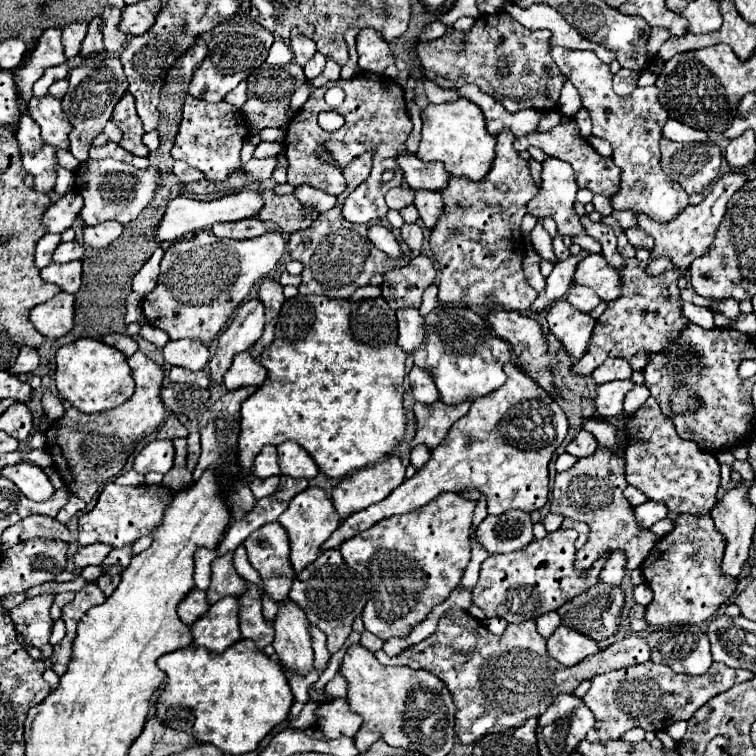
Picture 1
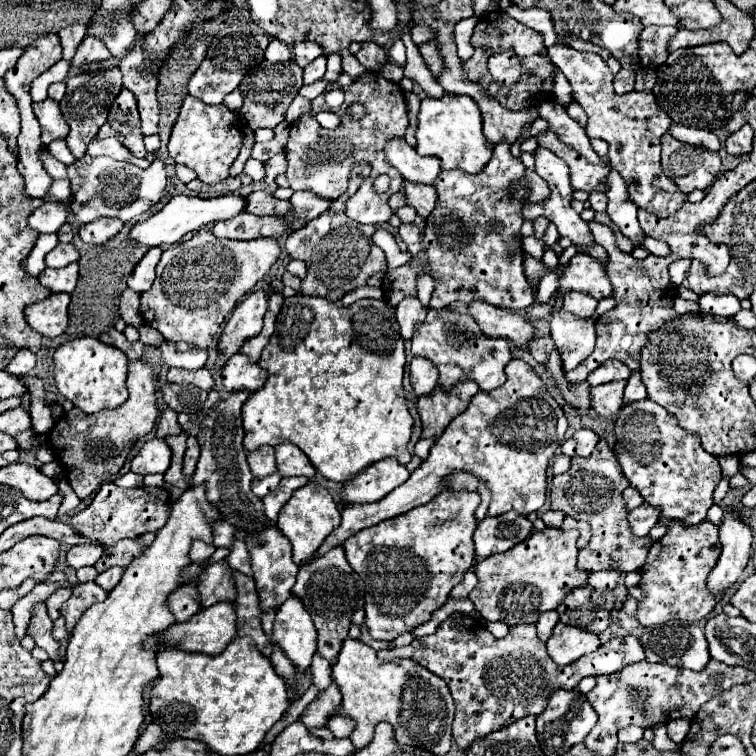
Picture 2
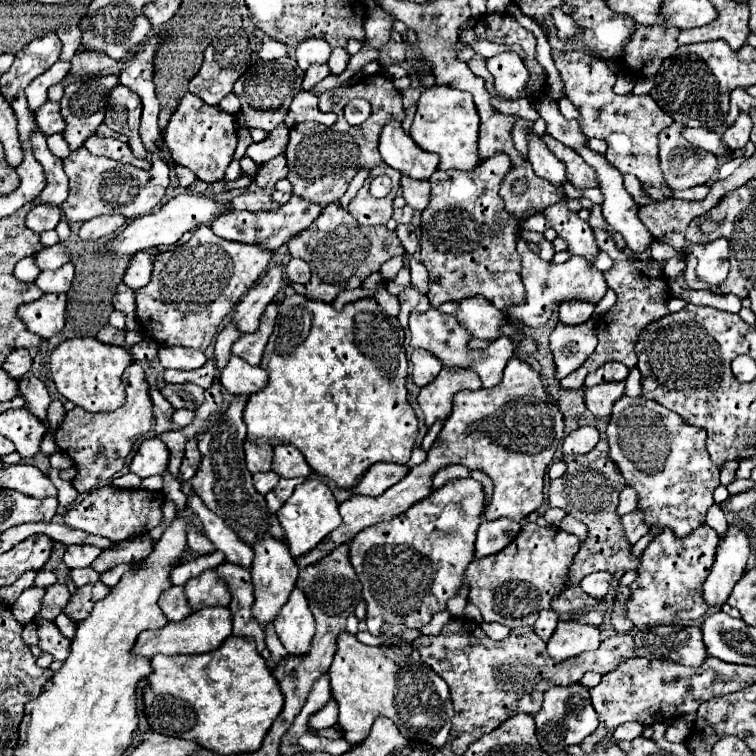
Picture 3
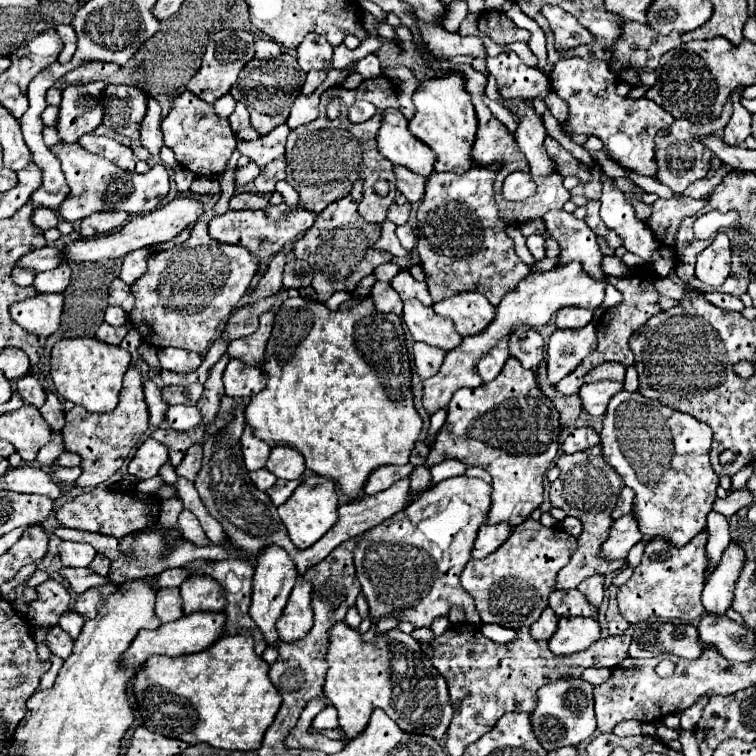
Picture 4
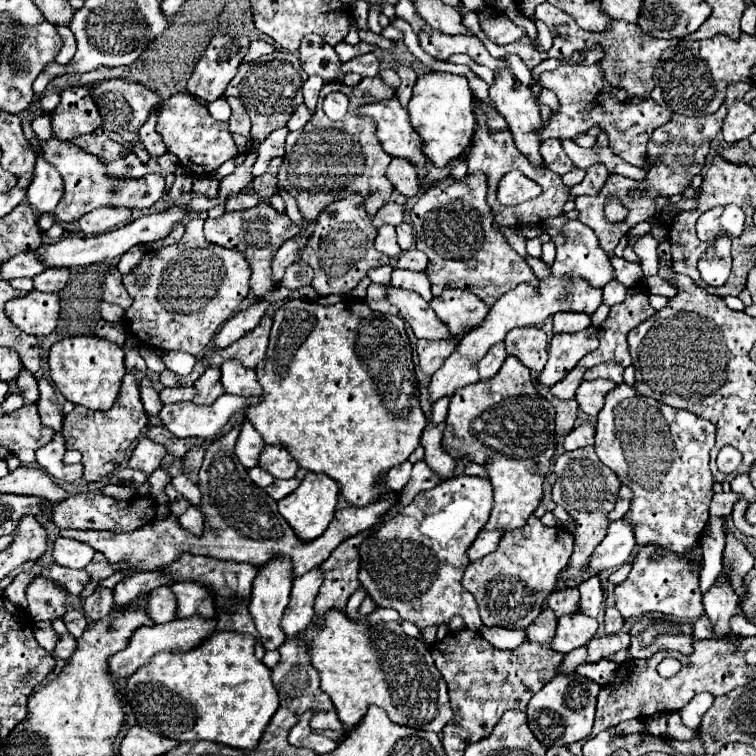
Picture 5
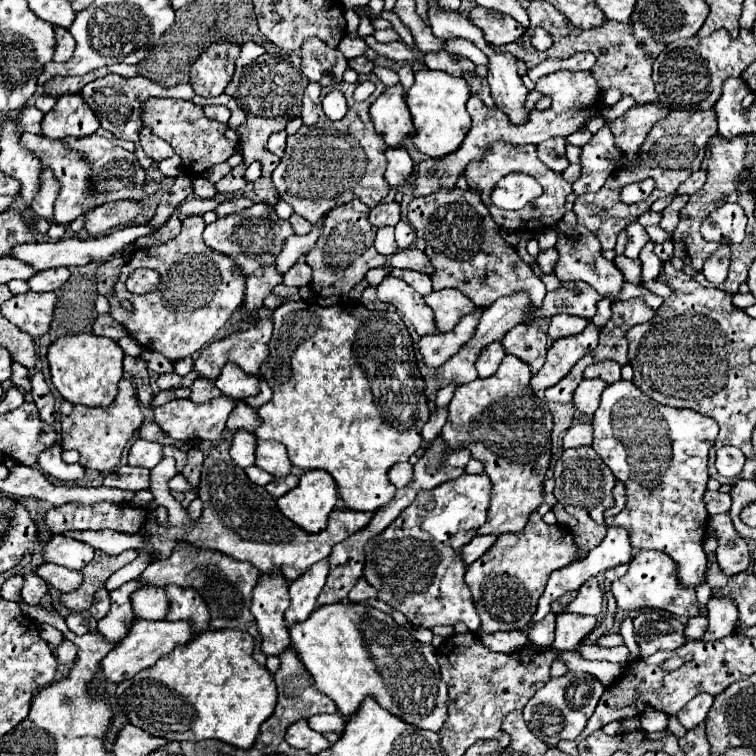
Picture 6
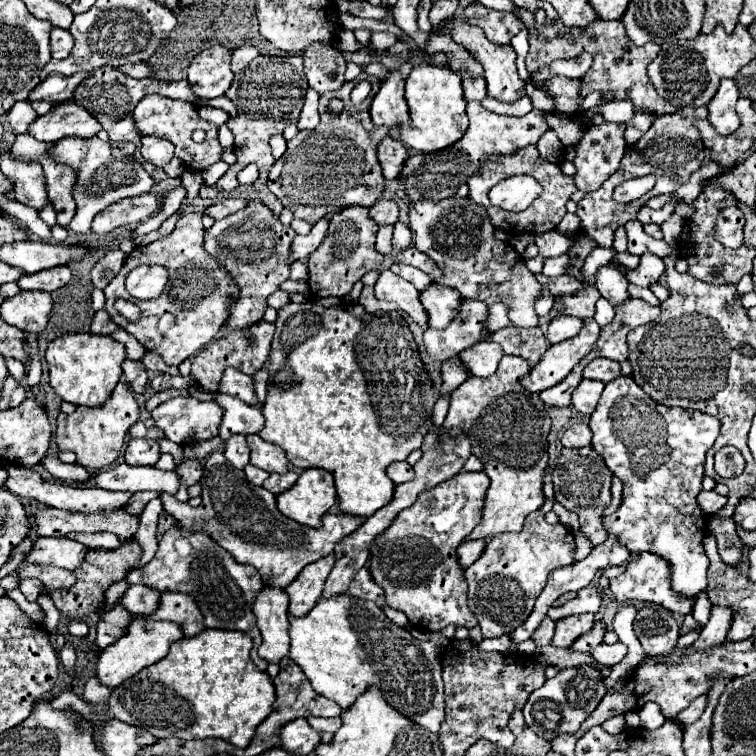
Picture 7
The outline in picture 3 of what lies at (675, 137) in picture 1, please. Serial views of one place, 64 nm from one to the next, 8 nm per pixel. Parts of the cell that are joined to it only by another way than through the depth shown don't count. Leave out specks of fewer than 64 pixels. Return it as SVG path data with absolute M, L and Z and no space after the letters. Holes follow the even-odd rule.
M684 128L682 130L682 136L692 144L692 146L698 146L706 152L712 152L716 154L718 158L726 156L726 148L720 140L720 136L712 130L706 130L706 128Z

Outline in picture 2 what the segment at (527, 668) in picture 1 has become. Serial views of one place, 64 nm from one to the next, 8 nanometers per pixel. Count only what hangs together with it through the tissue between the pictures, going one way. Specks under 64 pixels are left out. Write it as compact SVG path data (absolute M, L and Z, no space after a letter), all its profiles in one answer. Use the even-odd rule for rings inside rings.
M454 612L432 636L418 638L404 648L386 648L378 652L380 662L392 662L394 658L410 658L448 684L456 702L452 736L458 748L466 750L474 740L490 732L496 732L524 716L538 716L544 712L554 690L574 690L586 676L618 672L628 664L644 660L646 652L636 636L622 634L570 666L558 666L548 656L546 644L536 636L534 624L512 626L504 638L494 638L480 620Z

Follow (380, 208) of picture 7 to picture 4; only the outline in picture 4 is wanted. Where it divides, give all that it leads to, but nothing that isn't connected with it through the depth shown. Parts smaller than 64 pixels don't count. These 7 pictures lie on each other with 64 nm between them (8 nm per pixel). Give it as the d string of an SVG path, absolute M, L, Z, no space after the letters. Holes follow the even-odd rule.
M408 202L404 206L392 204L390 210L388 210L388 220L394 222L394 224L406 224L408 216L410 216L410 210L412 210L412 204L408 204Z

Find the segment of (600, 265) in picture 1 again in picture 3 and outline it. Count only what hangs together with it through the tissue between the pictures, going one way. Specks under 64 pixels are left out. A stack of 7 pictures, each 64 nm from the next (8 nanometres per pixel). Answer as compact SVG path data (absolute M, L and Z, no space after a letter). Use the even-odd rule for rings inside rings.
M522 238L518 240L518 254L522 258L522 280L526 286L526 302L520 306L506 308L504 312L508 312L508 316L514 316L514 320L524 322L524 326L546 324L552 318L556 306L560 306L564 300L578 298L578 300L588 300L592 304L598 304L608 290L604 274L596 270L592 264L588 264L588 260L584 260L582 256L570 256L570 260L566 260L564 264L550 264L540 260L540 256L534 254Z

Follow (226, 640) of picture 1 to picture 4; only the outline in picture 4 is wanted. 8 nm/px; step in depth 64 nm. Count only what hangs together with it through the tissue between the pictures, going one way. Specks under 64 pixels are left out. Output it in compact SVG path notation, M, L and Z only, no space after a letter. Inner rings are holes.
M194 612L188 616L182 616L176 622L162 624L156 630L140 630L130 648L124 652L122 666L140 666L144 664L152 654L164 654L164 656L180 656L180 654L194 654L210 648L218 638L224 636L224 624L226 616L222 612Z

